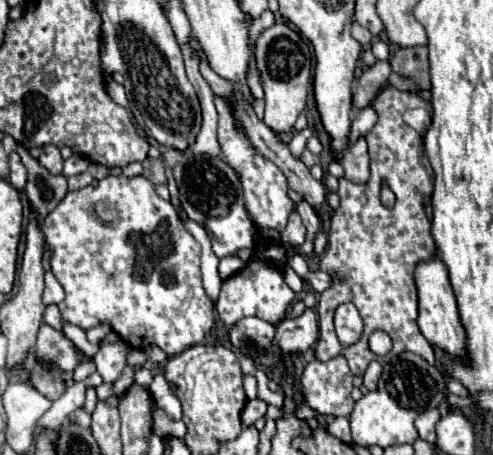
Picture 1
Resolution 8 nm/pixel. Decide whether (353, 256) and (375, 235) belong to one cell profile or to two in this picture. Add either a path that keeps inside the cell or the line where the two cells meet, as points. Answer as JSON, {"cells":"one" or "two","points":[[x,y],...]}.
{"cells":"one","points":[[373,249]]}

